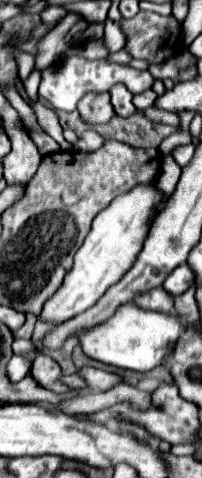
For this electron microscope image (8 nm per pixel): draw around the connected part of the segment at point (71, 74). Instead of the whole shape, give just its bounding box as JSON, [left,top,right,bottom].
[39,56,155,110]

